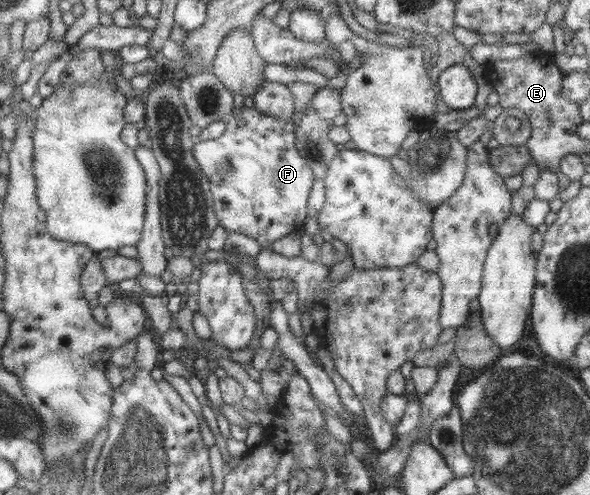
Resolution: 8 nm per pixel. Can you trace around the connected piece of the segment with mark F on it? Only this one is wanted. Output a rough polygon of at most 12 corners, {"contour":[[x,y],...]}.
{"contour":[[248,101],[194,154],[222,225],[267,248],[305,223],[295,122]]}

